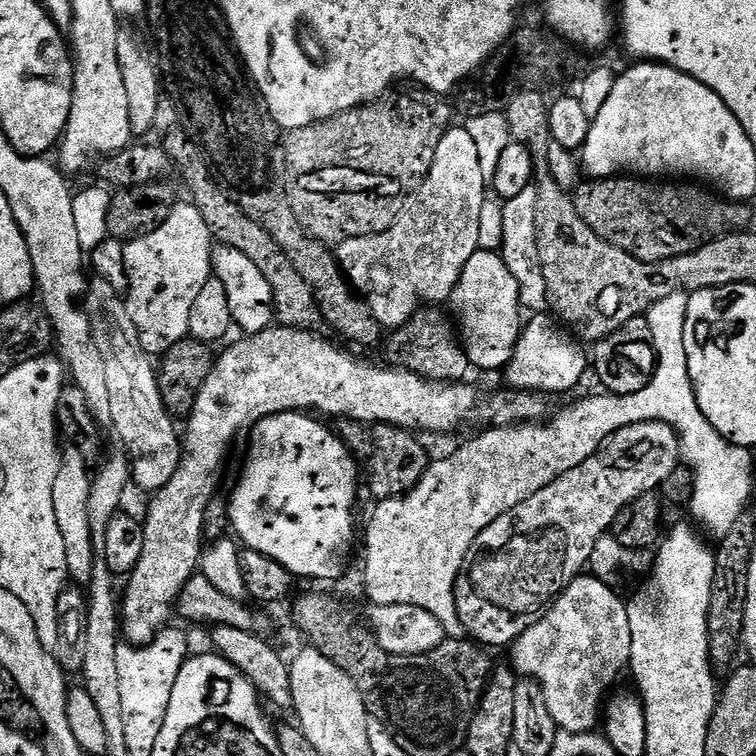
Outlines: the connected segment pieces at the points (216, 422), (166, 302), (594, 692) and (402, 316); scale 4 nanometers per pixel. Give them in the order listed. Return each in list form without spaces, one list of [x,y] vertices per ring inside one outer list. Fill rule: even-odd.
[[[270,326],[261,332],[241,335],[241,340],[234,341],[221,356],[219,353],[215,357],[210,374],[206,382],[202,382],[202,390],[198,390],[198,398],[194,398],[192,411],[186,417],[188,425],[182,428],[178,470],[174,470],[174,478],[170,478],[170,482],[166,482],[166,486],[149,499],[152,501],[148,504],[148,517],[142,520],[140,557],[127,577],[128,585],[122,588],[122,636],[127,643],[137,646],[149,644],[171,621],[168,619],[174,616],[180,591],[188,585],[191,576],[197,575],[202,555],[202,516],[207,503],[218,493],[228,451],[243,432],[244,435],[251,433],[256,424],[267,416],[317,408],[328,416],[345,416],[363,426],[392,424],[395,428],[407,428],[420,433],[448,432],[471,420],[484,424],[480,426],[506,428],[540,422],[549,415],[548,400],[541,393],[508,390],[494,396],[479,396],[465,382],[435,382],[400,366],[379,368],[376,364],[367,364],[314,333],[307,328]]]
[[[190,202],[177,203],[158,230],[124,244],[123,275],[128,276],[128,317],[149,356],[163,357],[179,340],[188,336],[190,309],[202,286],[214,276],[213,247],[214,241],[206,222],[202,222],[202,214],[198,214]]]
[[[581,574],[552,601],[548,612],[530,630],[511,645],[511,667],[521,677],[535,683],[544,695],[544,705],[561,733],[580,736],[592,732],[601,723],[602,705],[609,695],[608,687],[626,672],[631,658],[631,630],[627,603],[612,589],[611,583],[591,574]]]
[[[457,126],[449,127],[448,131],[444,133],[442,142],[438,142],[438,146],[436,147],[434,162],[430,166],[427,178],[421,182],[415,194],[410,197],[408,203],[405,204],[403,210],[400,212],[399,218],[397,218],[387,230],[378,232],[374,236],[350,238],[346,242],[335,245],[334,255],[336,261],[340,264],[340,271],[348,277],[349,284],[351,284],[353,289],[366,301],[368,308],[374,314],[374,318],[380,324],[381,329],[395,330],[400,328],[423,304],[428,306],[440,306],[443,305],[443,300],[444,303],[451,301],[452,291],[454,290],[454,286],[458,286],[460,275],[466,266],[466,262],[470,262],[470,258],[480,248],[480,243],[478,242],[478,214],[482,210],[486,199],[486,193],[484,193],[484,188],[486,192],[486,181],[483,178],[480,162],[478,162],[478,149],[474,146],[473,139],[470,138],[470,134],[467,133],[464,126],[456,127]]]

